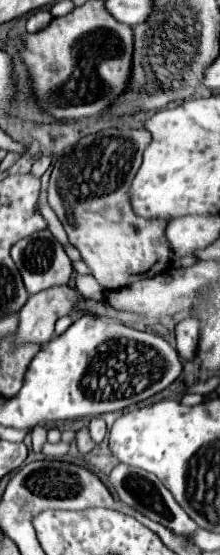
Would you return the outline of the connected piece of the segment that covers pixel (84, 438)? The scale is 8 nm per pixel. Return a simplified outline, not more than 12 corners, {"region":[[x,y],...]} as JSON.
{"region":[[87,427],[77,433],[77,449],[83,455],[95,449]]}

